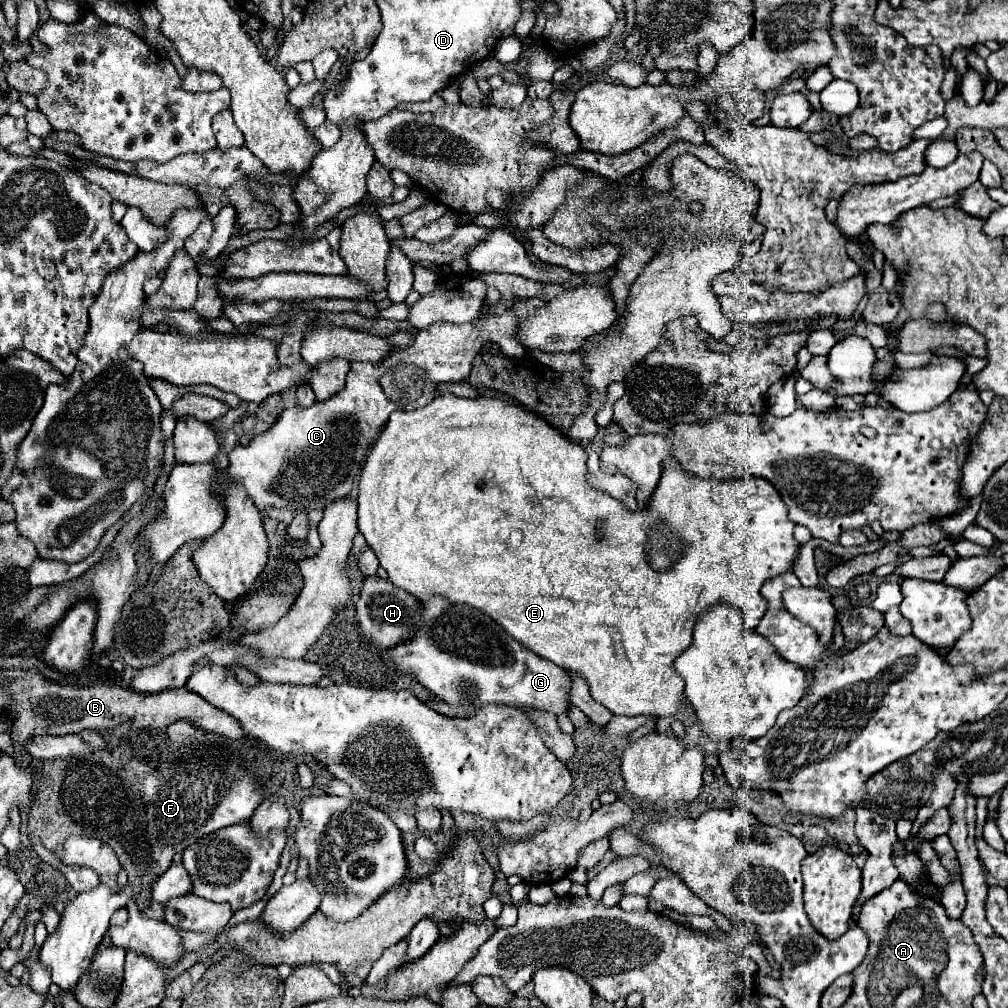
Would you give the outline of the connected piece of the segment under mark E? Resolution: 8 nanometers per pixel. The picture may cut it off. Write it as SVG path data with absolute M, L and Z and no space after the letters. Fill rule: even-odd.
M444 392L424 408L412 412L396 410L390 414L386 428L382 430L362 466L362 490L358 492L358 528L364 534L368 546L374 548L380 566L388 572L392 584L408 590L420 600L440 594L450 602L470 604L478 610L484 610L508 634L512 634L526 648L534 650L538 656L570 672L578 672L590 686L592 698L604 704L612 714L672 716L680 708L688 708L688 700L682 692L682 678L674 670L674 660L690 646L692 628L698 614L706 612L714 604L728 604L742 612L744 632L754 632L760 618L766 614L766 600L760 594L762 584L778 574L790 572L796 564L796 552L800 552L800 544L794 538L794 522L788 520L788 508L776 488L764 478L708 480L698 478L676 464L662 472L662 478L644 510L628 510L622 502L602 490L596 490L588 482L586 458L588 454L582 446L566 440L562 432L548 426L540 416L524 410L518 404L506 404L504 400L484 396L460 398Z

